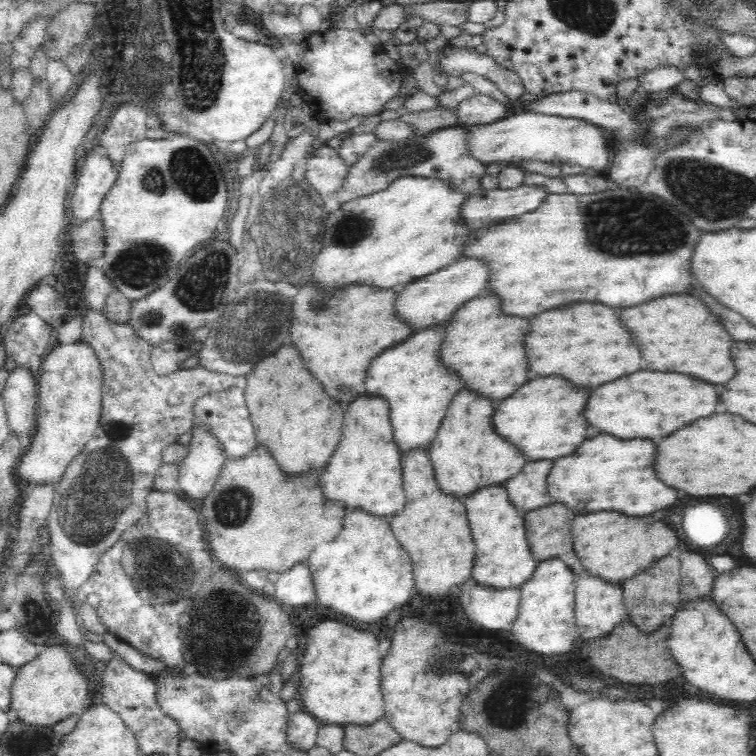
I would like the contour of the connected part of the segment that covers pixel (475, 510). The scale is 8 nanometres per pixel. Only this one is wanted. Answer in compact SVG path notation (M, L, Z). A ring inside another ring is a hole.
M502 486L478 490L465 502L469 531L475 544L475 561L471 579L482 590L504 592L516 590L533 578L537 563L531 557L524 523L517 510L510 505Z

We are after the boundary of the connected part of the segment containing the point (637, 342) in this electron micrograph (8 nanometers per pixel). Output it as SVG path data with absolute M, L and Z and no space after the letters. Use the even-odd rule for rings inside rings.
M684 293L664 295L638 306L620 310L616 316L640 354L640 370L678 372L706 384L726 384L734 366L728 358L728 334L694 298Z

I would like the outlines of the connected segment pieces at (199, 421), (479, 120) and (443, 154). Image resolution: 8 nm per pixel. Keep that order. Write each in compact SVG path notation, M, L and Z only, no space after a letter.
M232 385L225 389L215 390L199 396L194 401L191 410L191 427L187 435L188 440L194 436L196 430L206 430L222 451L224 461L238 461L250 457L257 448L254 423L252 423L250 409L246 404L245 386Z
M478 94L458 106L463 124L492 124L508 117L508 108L492 96Z
M461 127L444 128L404 141L381 138L372 144L372 148L365 152L358 162L350 165L350 174L344 180L344 186L337 193L337 198L341 203L345 203L358 197L368 196L384 190L394 180L404 176L433 178L447 184L454 192L469 197L483 189L482 180L488 176L488 172L465 153Z

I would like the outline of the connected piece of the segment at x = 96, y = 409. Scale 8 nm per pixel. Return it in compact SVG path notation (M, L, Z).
M81 341L72 346L52 345L51 352L45 358L38 373L40 391L36 408L36 425L27 439L27 450L14 466L16 484L26 484L31 487L60 485L68 466L73 464L74 458L84 450L90 438L94 437L102 416L102 371L99 360L90 348L84 346Z

